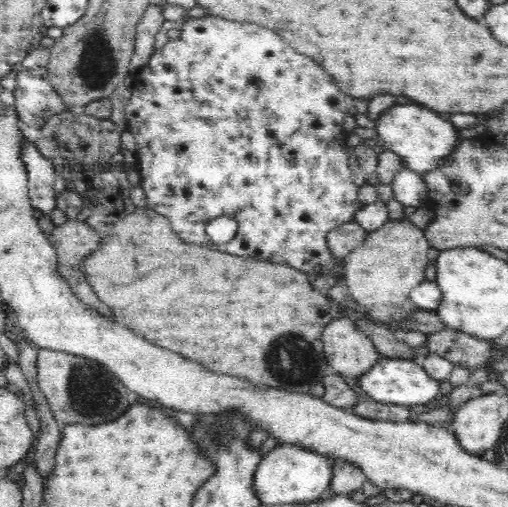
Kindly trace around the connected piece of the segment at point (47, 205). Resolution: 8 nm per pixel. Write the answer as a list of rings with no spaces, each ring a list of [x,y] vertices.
[[[23,139],[20,159],[23,160],[28,173],[28,194],[31,205],[40,209],[44,215],[50,215],[57,208],[55,197],[56,169],[48,158],[41,154],[34,143]]]

